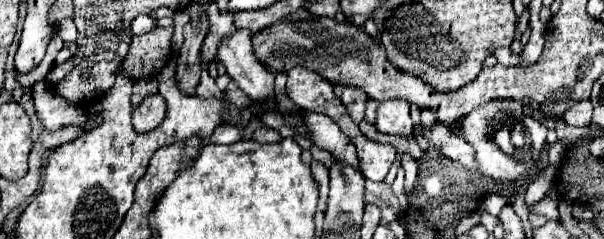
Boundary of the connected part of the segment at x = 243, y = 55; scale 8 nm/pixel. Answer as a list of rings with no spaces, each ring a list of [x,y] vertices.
[[[235,30],[235,34],[221,38],[217,48],[217,60],[227,68],[227,74],[253,102],[273,98],[273,74],[253,56],[249,30]]]

